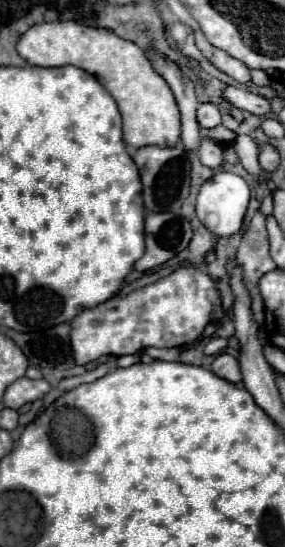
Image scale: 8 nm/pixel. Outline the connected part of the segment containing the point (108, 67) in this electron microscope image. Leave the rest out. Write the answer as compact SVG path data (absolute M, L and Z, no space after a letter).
M76 20L44 22L32 26L18 40L18 54L30 66L78 66L92 76L112 94L122 114L124 142L132 148L150 144L170 146L180 140L180 110L166 80L152 68L144 50L134 42L116 36L110 28L94 28Z

